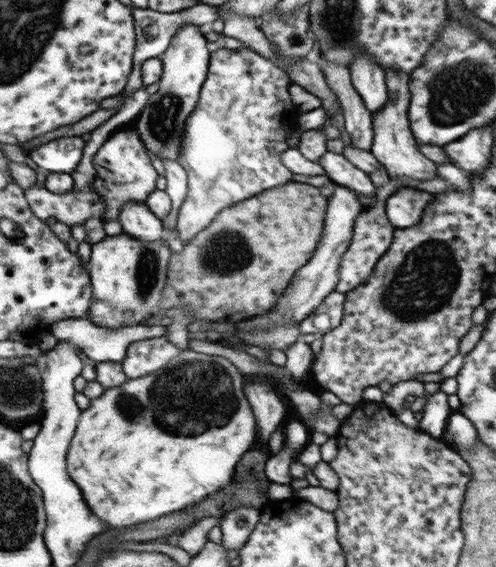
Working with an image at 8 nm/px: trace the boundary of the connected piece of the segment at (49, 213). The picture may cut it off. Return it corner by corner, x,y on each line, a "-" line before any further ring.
90,184
84,191
75,189
66,195
58,195
47,188
36,186
26,190
34,212
42,220
57,218
62,223
72,226
86,224
88,218
99,216
103,218
104,209
108,207
100,194
95,190
95,184

